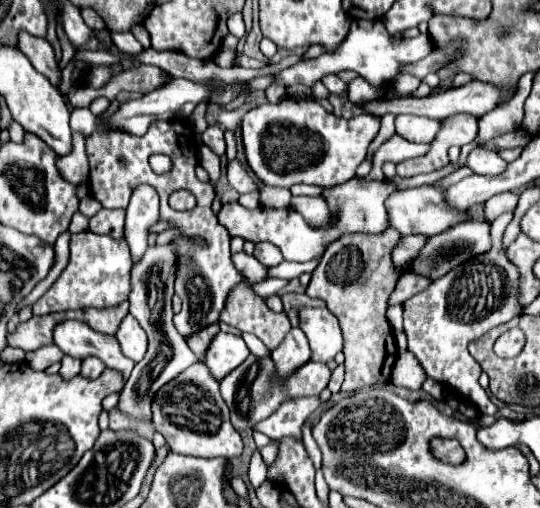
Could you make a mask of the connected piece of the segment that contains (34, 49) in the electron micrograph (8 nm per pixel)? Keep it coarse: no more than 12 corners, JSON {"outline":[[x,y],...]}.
{"outline":[[19,32],[17,46],[33,68],[59,86],[61,72],[45,38]]}

